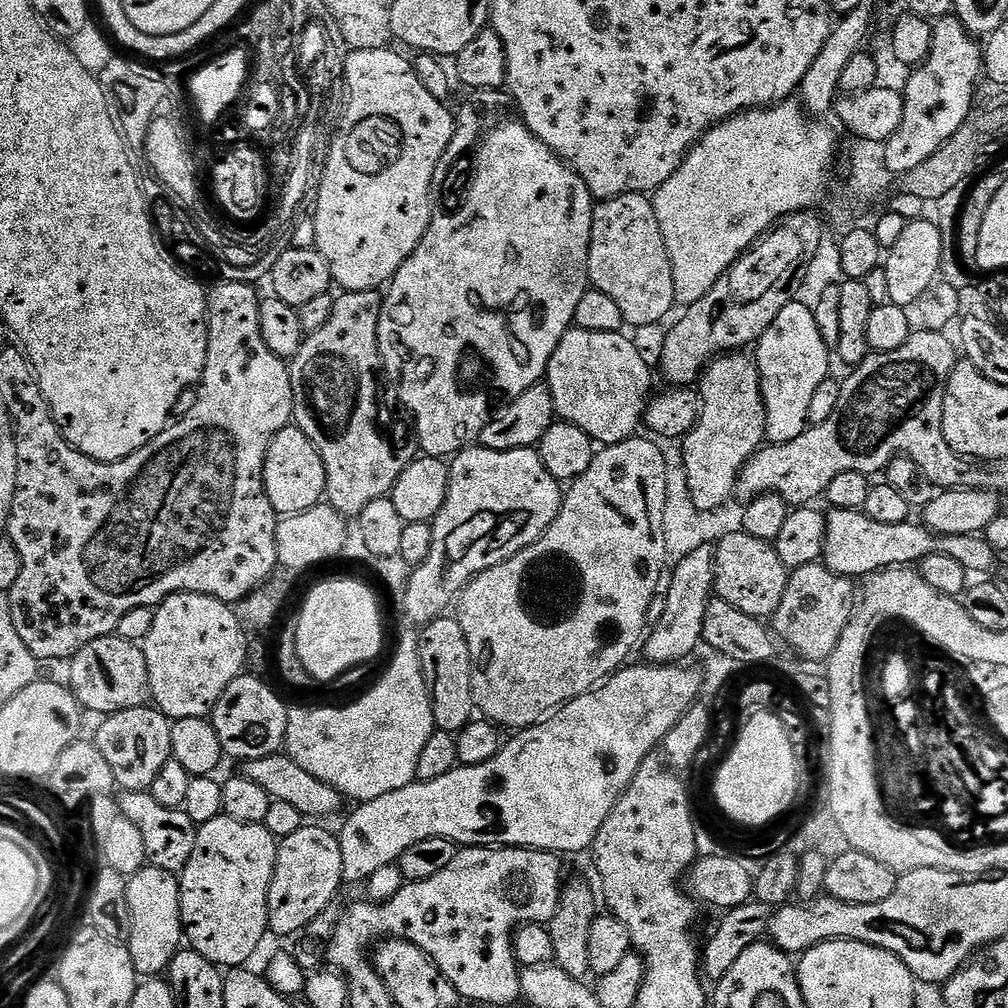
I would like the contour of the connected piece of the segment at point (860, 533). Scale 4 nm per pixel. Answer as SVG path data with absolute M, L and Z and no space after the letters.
M832 508L827 513L827 518L828 529L822 563L825 568L839 576L871 578L885 568L919 565L920 561L934 554L946 554L946 558L956 558L958 562L962 562L969 574L988 574L998 560L997 552L988 545L983 535L940 536L920 522L885 526L882 522L874 522L874 518L864 515L863 511L841 508Z

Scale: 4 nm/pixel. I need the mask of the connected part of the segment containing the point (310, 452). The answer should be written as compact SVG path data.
M289 426L270 442L270 450L264 463L264 489L274 506L277 517L293 516L310 510L325 499L326 466L310 438L303 430Z

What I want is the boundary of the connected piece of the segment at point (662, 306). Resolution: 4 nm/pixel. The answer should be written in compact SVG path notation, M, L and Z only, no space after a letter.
M631 192L601 200L592 209L588 279L597 292L614 298L629 329L664 324L677 307L670 254L647 195Z

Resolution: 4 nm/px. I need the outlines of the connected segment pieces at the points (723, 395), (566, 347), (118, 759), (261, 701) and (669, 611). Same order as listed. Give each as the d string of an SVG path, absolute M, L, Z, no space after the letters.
M721 354L698 381L700 417L682 441L690 496L700 511L716 511L733 499L740 472L760 451L766 437L766 410L760 372L744 354Z
M571 327L568 333L558 342L558 350L554 350L554 358L550 358L546 383L554 398L556 415L563 423L578 426L578 430L586 430L597 445L607 446L623 440L631 440L644 424L644 412L652 388L653 369L642 362L641 355L635 350L635 342L631 335L624 332L598 334Z
M145 706L134 710L122 710L112 716L105 716L99 721L100 729L94 735L94 743L102 755L106 757L106 763L110 771L114 773L117 785L124 792L147 792L151 789L154 778L158 778L158 770L166 766L166 762L172 759L172 747L170 746L170 730L172 721L155 706Z
M242 674L230 682L226 694L218 698L210 719L214 730L218 730L218 742L222 742L225 757L233 756L237 762L243 762L277 755L284 748L290 708L280 701L279 694L270 685L264 683L268 682L261 677Z
M704 547L698 550L695 550L694 554L689 554L684 560L679 564L675 565L670 572L670 580L672 576L672 585L669 588L666 588L666 614L662 614L662 622L658 622L652 629L647 633L646 639L642 644L642 652L645 652L647 663L650 664L678 664L684 661L687 661L687 656L695 650L696 647L701 647L704 635L702 634L702 622L706 618L706 606L708 605L709 600L712 599L714 595L714 589L716 586L716 553L711 547Z

